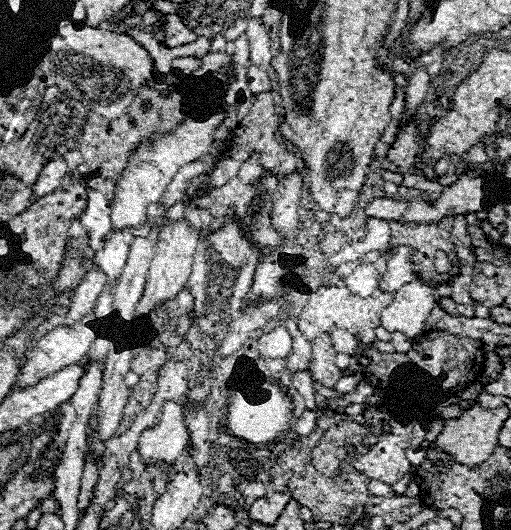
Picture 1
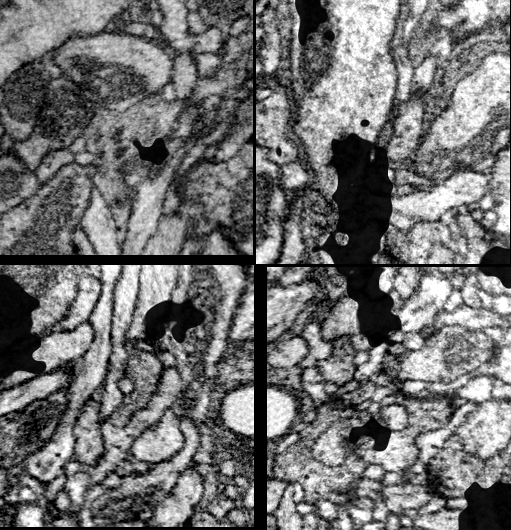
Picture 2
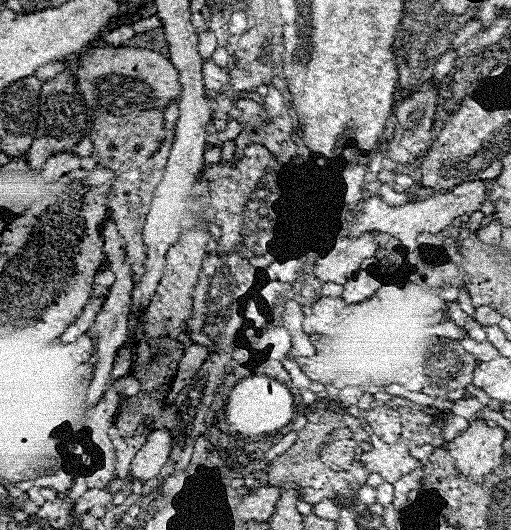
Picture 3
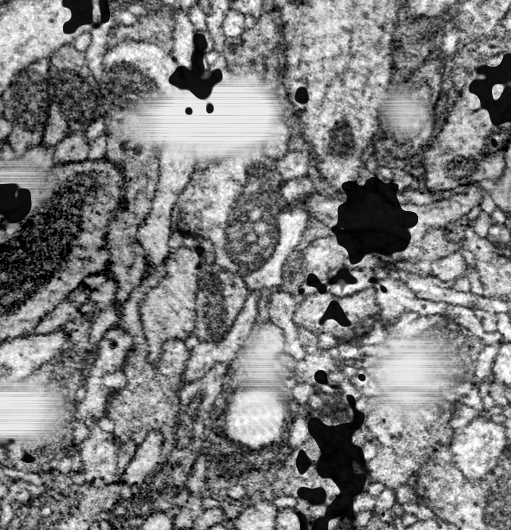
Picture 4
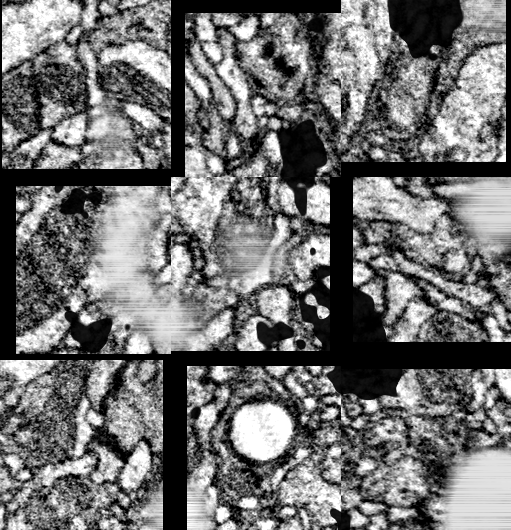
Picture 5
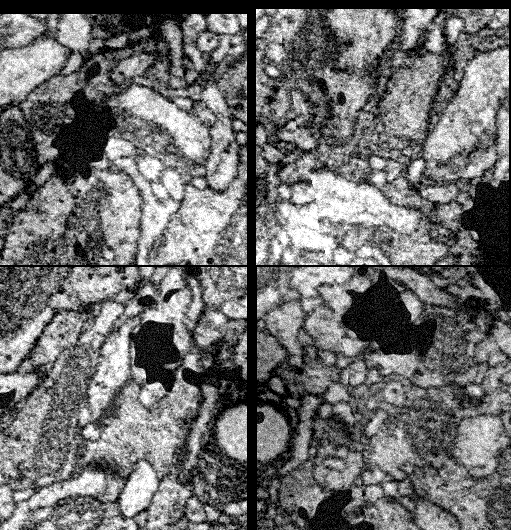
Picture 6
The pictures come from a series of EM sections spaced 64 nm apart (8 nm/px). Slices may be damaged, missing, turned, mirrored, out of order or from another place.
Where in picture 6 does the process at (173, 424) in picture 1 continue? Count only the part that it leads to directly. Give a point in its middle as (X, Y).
(137, 496)

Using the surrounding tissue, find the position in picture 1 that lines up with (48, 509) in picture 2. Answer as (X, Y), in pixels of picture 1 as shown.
(67, 525)

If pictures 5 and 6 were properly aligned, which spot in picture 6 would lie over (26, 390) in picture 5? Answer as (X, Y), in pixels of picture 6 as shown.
(22, 410)

